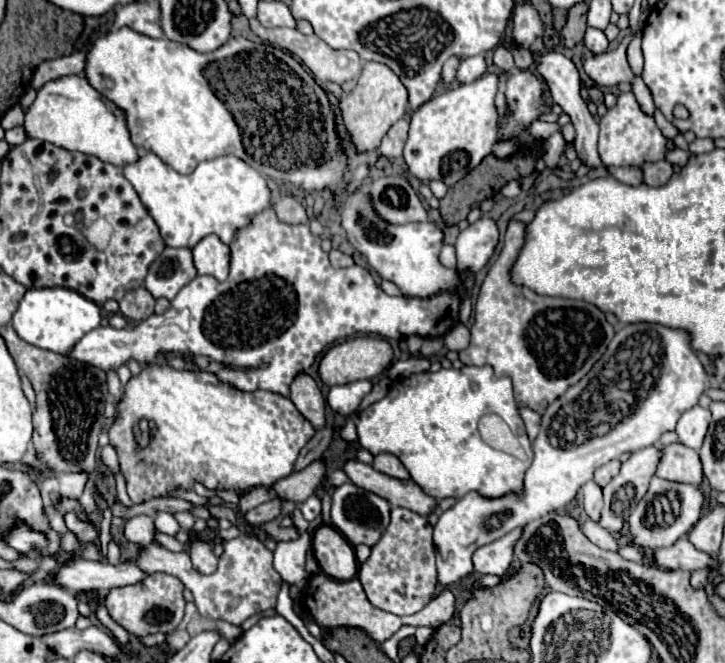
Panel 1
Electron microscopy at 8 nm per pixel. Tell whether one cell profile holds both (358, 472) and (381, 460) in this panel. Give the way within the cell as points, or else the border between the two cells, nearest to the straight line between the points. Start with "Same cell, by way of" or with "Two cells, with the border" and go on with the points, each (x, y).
Two cells, with the border (371, 464), (376, 470), (378, 470), (378, 472), (382, 472), (382, 474), (387, 474), (392, 478), (397, 478), (398, 480), (411, 479)

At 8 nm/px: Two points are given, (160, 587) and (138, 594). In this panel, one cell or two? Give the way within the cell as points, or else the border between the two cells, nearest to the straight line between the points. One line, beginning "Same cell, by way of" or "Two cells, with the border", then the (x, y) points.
Same cell, by way of (149, 594)

